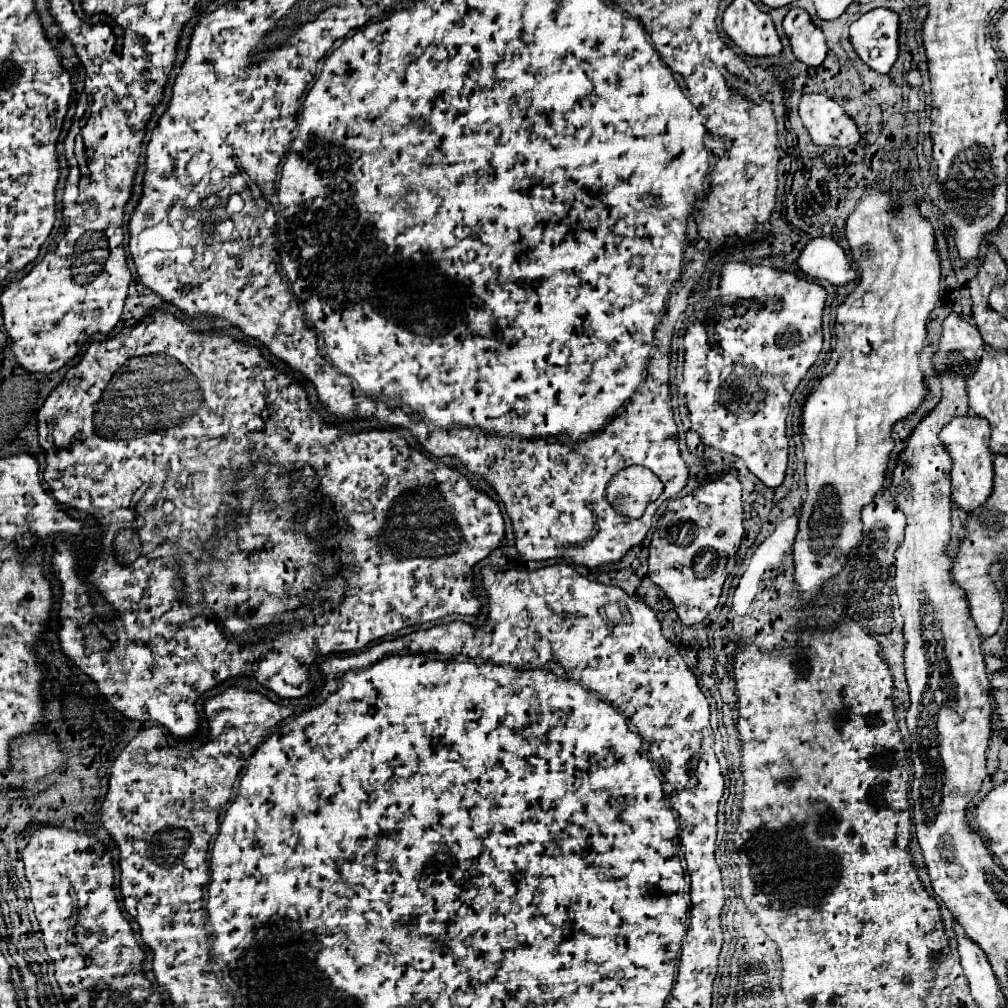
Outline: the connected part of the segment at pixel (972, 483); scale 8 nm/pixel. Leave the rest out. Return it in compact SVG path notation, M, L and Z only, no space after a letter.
M956 417L940 431L940 439L944 441L946 451L950 453L952 461L954 461L952 499L966 513L972 513L976 507L980 507L992 495L992 487L994 487L994 465L992 465L994 455L988 449L990 427L988 427L986 419L980 419L980 417Z

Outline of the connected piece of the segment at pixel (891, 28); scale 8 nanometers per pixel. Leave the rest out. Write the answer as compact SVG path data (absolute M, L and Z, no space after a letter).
M874 9L850 25L850 41L860 59L878 73L888 73L898 59L898 13Z

